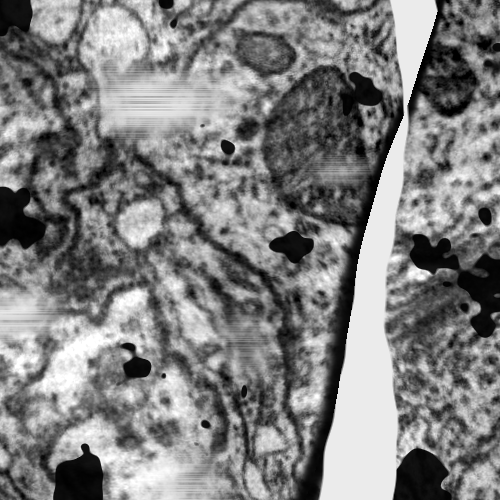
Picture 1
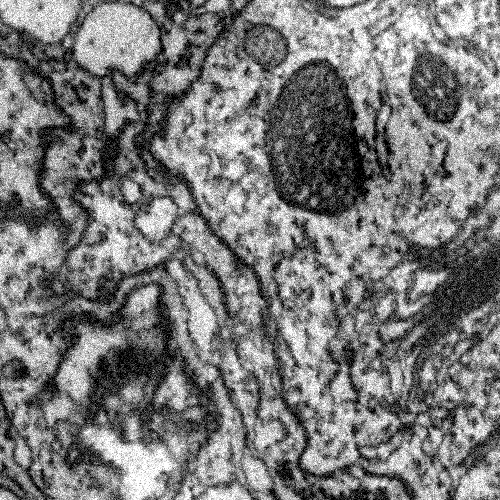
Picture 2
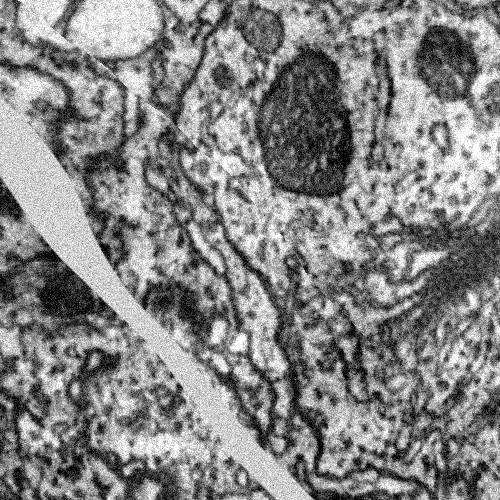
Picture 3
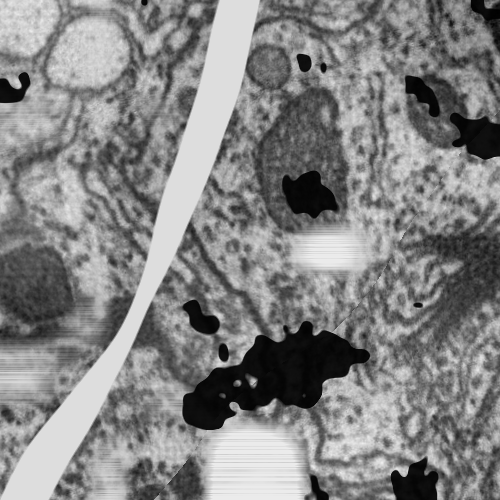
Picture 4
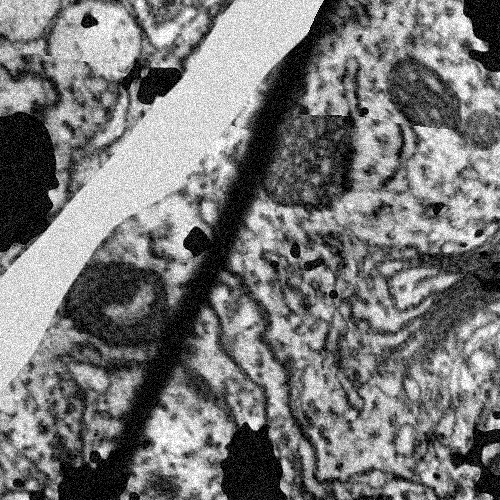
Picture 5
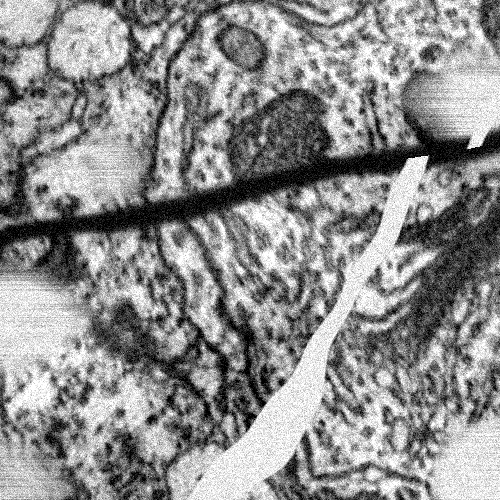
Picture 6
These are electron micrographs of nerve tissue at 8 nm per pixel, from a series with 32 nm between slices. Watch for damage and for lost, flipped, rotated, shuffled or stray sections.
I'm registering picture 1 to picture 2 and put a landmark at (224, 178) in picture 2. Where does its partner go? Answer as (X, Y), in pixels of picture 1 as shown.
(213, 184)

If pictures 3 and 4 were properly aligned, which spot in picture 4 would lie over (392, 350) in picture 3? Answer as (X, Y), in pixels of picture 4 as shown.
(418, 363)

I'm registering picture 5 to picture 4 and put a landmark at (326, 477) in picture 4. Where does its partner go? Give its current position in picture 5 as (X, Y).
(326, 496)

